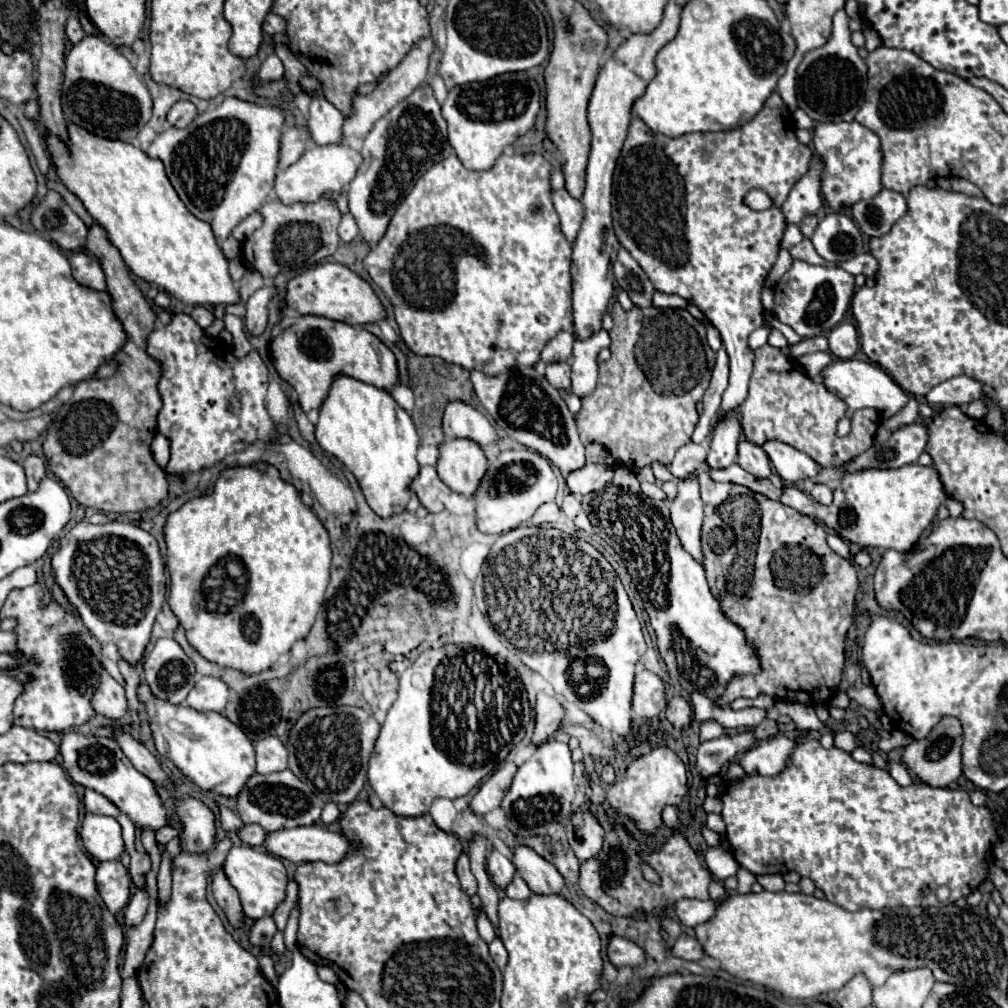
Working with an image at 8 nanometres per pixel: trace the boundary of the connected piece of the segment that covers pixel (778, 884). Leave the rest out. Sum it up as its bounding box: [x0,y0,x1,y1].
[756,874,784,892]

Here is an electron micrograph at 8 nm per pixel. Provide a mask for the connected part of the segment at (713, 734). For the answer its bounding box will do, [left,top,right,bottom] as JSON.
[700,720,724,742]

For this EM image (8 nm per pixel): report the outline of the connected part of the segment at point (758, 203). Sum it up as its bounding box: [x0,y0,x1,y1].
[744,190,773,211]

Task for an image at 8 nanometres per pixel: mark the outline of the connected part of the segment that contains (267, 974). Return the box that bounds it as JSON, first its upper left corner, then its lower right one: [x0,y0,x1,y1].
[258,954,278,987]

